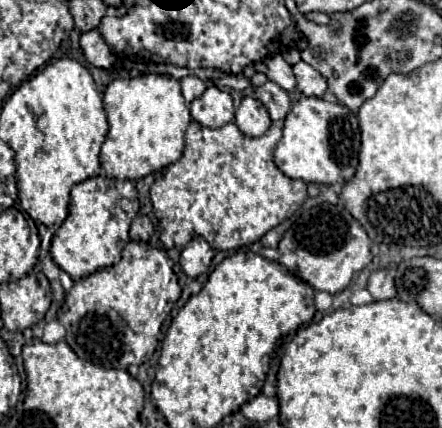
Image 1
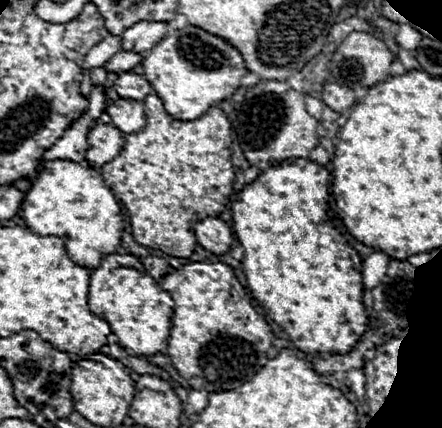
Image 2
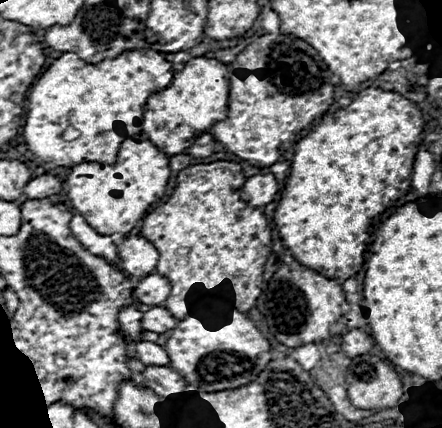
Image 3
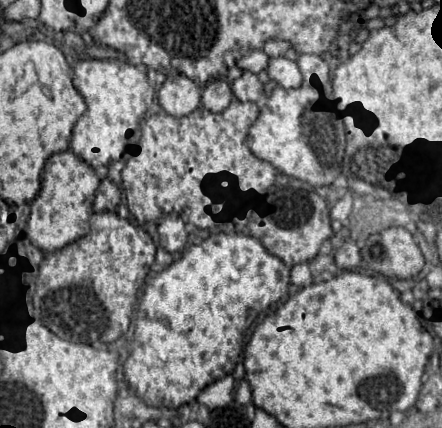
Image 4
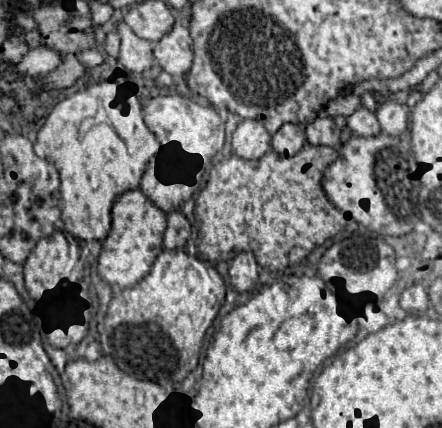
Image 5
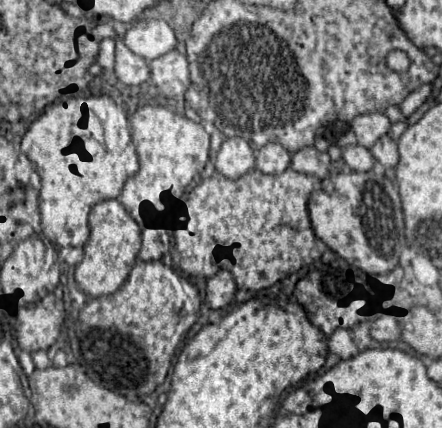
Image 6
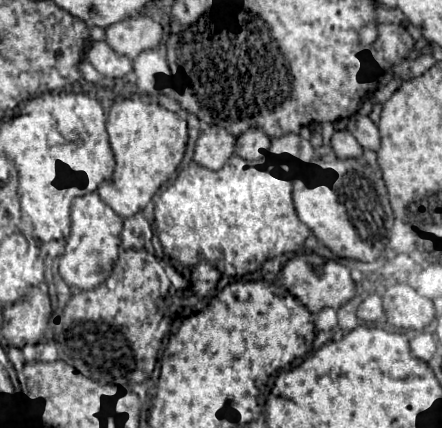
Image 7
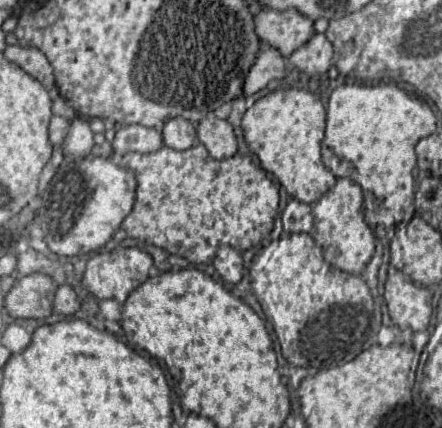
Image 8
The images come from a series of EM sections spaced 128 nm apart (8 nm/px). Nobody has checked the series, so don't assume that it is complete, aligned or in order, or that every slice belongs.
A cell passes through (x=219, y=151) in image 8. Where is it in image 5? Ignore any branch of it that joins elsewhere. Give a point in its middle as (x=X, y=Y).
(x=250, y=141)

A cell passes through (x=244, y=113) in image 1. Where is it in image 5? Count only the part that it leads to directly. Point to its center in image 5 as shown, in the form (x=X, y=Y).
(x=288, y=141)

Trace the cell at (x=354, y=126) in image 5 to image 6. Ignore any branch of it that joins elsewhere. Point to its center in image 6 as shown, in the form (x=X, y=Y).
(x=357, y=158)

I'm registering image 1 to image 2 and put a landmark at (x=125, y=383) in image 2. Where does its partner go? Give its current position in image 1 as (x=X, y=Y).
(x=26, y=264)

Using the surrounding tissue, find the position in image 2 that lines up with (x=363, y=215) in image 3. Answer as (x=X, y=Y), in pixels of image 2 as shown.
(x=323, y=227)

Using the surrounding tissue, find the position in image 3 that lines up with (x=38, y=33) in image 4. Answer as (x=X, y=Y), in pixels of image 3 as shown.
(x=24, y=154)

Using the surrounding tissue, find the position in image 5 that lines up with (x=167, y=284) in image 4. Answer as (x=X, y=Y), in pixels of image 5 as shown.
(x=235, y=324)

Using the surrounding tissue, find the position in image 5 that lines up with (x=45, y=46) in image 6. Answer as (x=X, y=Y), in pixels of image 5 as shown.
(x=55, y=42)

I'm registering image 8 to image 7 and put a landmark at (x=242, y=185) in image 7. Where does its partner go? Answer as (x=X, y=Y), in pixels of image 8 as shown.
(x=192, y=172)

